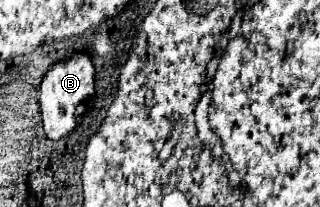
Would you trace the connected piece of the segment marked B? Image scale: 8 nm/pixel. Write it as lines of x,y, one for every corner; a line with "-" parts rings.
78,54
66,62
54,64
42,80
42,94
40,94
42,124
44,124
46,136
50,140
68,138
76,128
76,120
74,120
76,108
80,104
88,104
92,108
94,94
96,94
96,90
94,90
94,66
92,66
88,54

